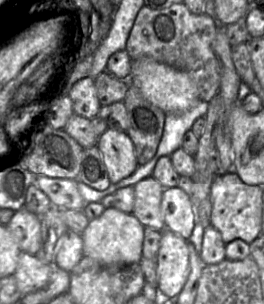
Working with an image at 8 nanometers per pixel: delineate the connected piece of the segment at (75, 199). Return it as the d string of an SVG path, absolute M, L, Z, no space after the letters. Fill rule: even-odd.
M36 175L35 183L58 209L83 210L86 203L77 188L76 179Z

